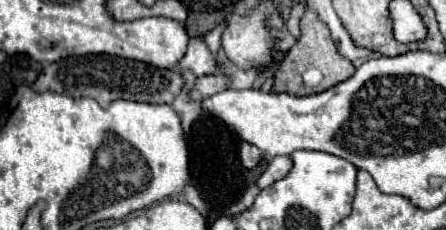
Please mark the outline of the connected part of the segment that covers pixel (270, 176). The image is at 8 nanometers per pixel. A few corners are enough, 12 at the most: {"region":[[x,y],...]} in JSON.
{"region":[[275,157],[257,181],[259,189],[287,177],[291,157]]}

